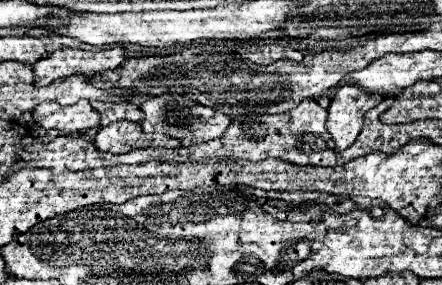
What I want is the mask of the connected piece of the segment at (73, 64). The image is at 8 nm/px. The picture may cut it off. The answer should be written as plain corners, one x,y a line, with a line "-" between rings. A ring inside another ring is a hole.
116,45
110,49
58,49
52,55
34,63
36,85
50,85
56,79
72,75
98,75
108,69
116,69
126,61
126,49

